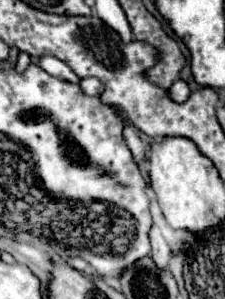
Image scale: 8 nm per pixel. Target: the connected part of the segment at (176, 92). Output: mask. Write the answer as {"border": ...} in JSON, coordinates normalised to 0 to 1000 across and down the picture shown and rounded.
{"border":[[[773,271],[764,291],[747,298],[747,318],[764,324],[764,338],[818,344],[836,331],[836,318],[844,318],[844,298],[836,298],[836,284],[818,271]]]}

